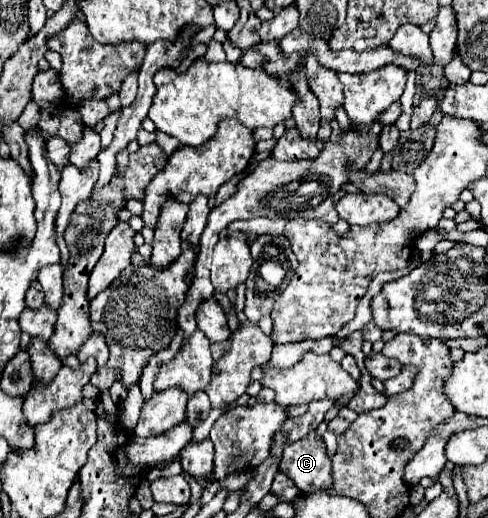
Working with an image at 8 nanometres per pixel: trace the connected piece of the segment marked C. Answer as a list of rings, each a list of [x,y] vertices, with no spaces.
[[[316,432],[284,446],[280,472],[284,472],[300,492],[332,488],[332,460]]]

